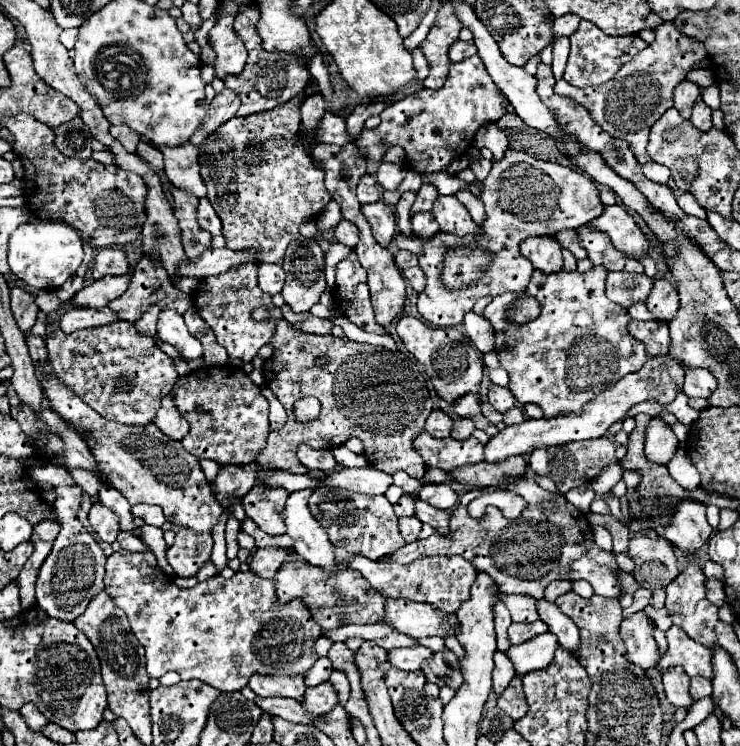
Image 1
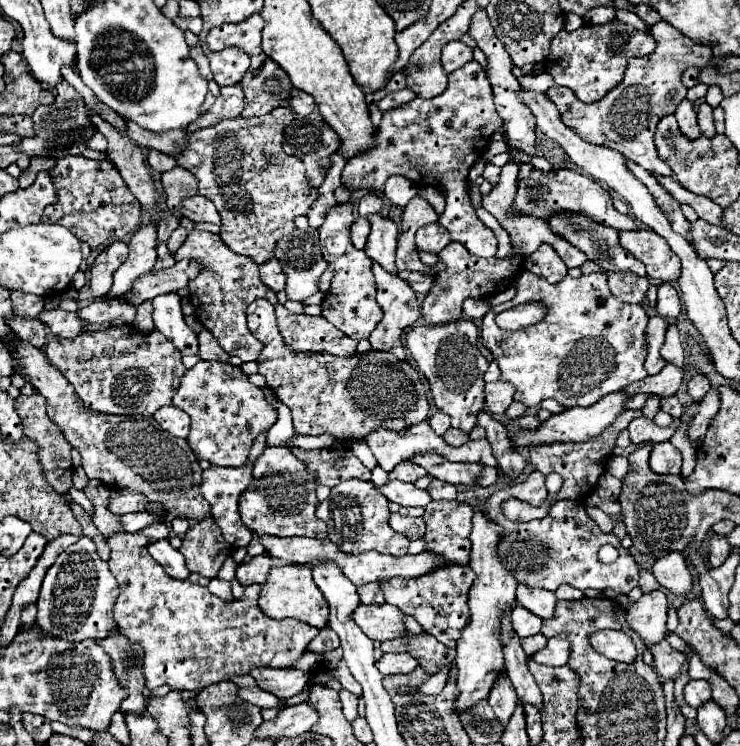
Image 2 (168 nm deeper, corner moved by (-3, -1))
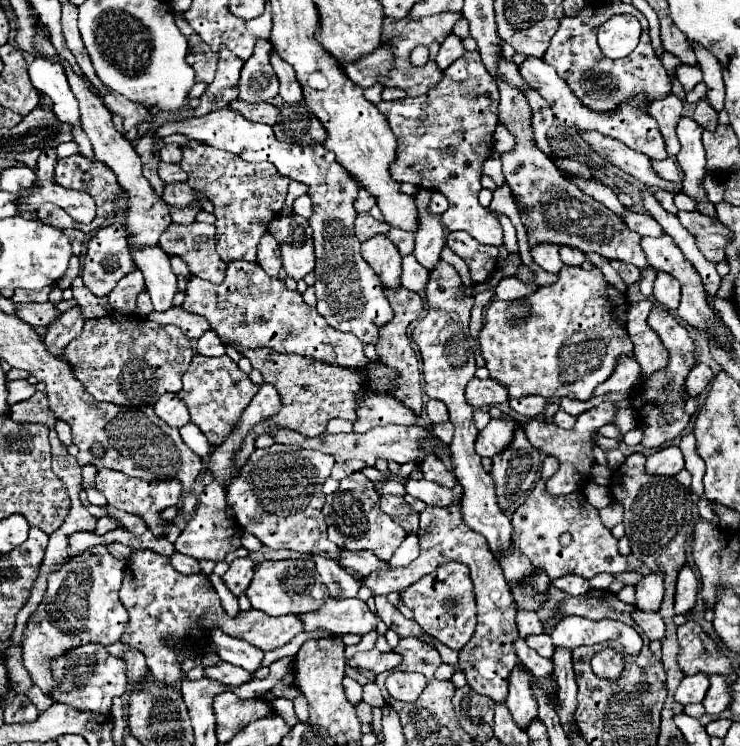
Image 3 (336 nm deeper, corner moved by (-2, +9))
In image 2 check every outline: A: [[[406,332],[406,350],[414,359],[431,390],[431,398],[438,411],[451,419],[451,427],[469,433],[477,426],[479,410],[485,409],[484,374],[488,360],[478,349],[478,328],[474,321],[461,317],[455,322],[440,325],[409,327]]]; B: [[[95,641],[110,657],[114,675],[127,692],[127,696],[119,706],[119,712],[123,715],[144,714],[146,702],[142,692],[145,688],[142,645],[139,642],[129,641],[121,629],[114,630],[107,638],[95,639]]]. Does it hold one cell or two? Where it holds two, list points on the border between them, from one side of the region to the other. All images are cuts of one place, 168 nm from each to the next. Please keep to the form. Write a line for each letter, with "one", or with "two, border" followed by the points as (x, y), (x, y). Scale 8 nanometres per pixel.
A: one
B: one

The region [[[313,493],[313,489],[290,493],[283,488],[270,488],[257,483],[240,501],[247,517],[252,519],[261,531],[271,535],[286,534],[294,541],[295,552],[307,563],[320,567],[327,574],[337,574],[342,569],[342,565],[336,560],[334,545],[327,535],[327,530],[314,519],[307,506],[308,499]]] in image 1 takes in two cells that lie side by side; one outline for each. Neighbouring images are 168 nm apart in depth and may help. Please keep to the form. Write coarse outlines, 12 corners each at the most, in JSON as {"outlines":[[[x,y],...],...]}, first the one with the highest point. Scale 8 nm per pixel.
{"outlines":[[[257,483],[241,498],[249,519],[271,535],[286,534],[290,492]],[[313,489],[286,499],[286,535],[295,552],[327,574],[337,574],[327,530],[307,506]]]}

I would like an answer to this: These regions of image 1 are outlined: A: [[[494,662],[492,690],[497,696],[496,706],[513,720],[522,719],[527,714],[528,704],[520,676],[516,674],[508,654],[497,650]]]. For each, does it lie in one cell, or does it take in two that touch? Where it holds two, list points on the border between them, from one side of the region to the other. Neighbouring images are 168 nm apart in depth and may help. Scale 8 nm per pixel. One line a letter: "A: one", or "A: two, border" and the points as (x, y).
A: two, border (516, 674), (506, 686), (498, 698)

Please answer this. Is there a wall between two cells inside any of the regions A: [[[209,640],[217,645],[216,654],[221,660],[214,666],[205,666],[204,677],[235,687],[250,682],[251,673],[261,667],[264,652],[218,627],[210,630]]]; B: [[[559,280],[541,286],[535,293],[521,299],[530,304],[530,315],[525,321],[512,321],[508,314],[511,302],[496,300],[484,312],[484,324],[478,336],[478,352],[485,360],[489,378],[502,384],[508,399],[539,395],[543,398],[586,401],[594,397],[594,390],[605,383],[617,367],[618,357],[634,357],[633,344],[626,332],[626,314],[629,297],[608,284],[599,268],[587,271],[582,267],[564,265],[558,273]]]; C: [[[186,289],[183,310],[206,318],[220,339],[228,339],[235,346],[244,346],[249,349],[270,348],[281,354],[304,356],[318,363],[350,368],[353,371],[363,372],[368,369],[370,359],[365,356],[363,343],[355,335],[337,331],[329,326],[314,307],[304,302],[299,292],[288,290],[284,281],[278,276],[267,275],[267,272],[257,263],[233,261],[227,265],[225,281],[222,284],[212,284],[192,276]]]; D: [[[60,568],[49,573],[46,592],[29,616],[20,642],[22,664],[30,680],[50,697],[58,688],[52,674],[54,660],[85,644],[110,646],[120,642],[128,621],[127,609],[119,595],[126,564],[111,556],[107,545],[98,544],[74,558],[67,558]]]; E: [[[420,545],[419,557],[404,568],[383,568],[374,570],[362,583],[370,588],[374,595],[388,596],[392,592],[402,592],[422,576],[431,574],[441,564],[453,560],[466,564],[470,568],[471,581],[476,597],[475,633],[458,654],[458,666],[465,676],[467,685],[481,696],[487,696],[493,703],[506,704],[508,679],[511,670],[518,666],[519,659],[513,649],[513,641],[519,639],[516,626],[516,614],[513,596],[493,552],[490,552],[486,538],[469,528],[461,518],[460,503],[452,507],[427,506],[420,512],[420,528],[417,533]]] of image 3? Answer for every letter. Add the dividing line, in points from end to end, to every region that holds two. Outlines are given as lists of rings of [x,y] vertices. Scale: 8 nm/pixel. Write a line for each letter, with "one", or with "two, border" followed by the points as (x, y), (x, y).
A: two, border (221, 660), (243, 667), (250, 673)
B: one
C: one
D: one
E: one

